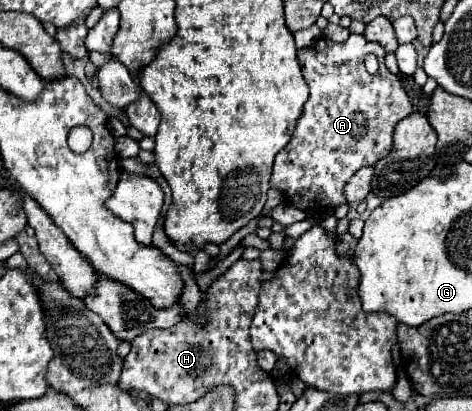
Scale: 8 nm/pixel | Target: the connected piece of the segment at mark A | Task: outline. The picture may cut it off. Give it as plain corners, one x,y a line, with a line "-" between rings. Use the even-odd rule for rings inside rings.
350,35
344,43
334,43
328,37
320,37
312,47
298,51
298,61
310,87
310,99
304,105
304,113
290,143
276,155
272,171
272,187
280,187
286,199
298,209
306,213
320,213
322,209
344,205
344,185
348,177
366,165
376,165
392,151
394,127
412,113
412,103
398,77
386,69
384,57
386,51
380,49
380,45
366,41
364,35
-
370,53
374,53
380,63
376,75
370,75
364,67
364,57

